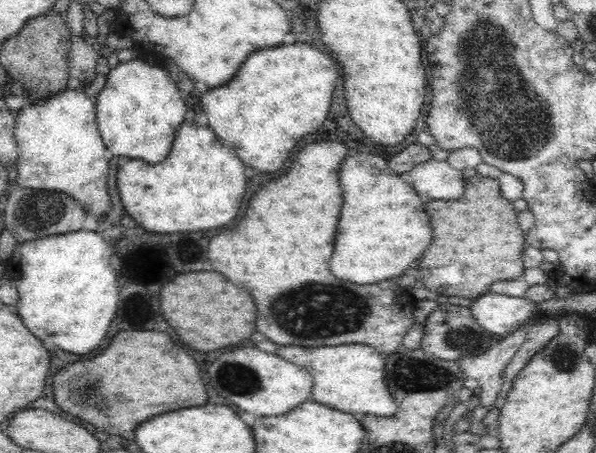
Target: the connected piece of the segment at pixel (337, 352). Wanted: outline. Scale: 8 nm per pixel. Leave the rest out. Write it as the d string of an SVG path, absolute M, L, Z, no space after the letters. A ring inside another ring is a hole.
M285 345L279 347L275 354L312 375L314 384L311 399L333 409L348 414L362 413L391 417L399 404L385 384L384 356L369 345L338 345L321 347L303 347Z

